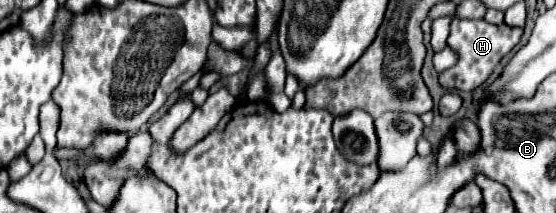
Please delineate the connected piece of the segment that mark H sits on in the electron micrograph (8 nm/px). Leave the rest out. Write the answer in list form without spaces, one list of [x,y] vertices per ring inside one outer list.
[[[454,19],[450,37],[448,37],[448,47],[458,55],[458,61],[454,67],[446,69],[440,73],[438,81],[446,91],[472,91],[478,85],[482,85],[488,75],[494,71],[498,61],[520,41],[522,29],[520,27],[508,27],[508,25],[490,25],[484,19]]]

